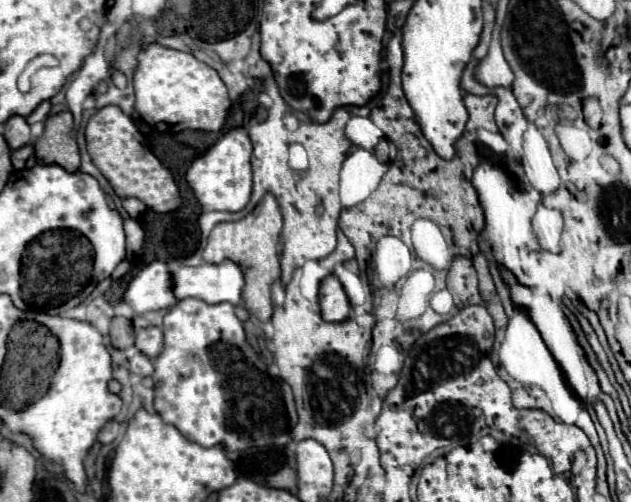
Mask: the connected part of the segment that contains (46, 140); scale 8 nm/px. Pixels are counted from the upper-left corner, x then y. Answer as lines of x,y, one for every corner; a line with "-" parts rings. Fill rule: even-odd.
62,111
50,115
46,119
46,127
42,137
34,143
36,159
48,165
60,165
70,173
78,171
80,167
80,153
78,145
72,137
72,113

